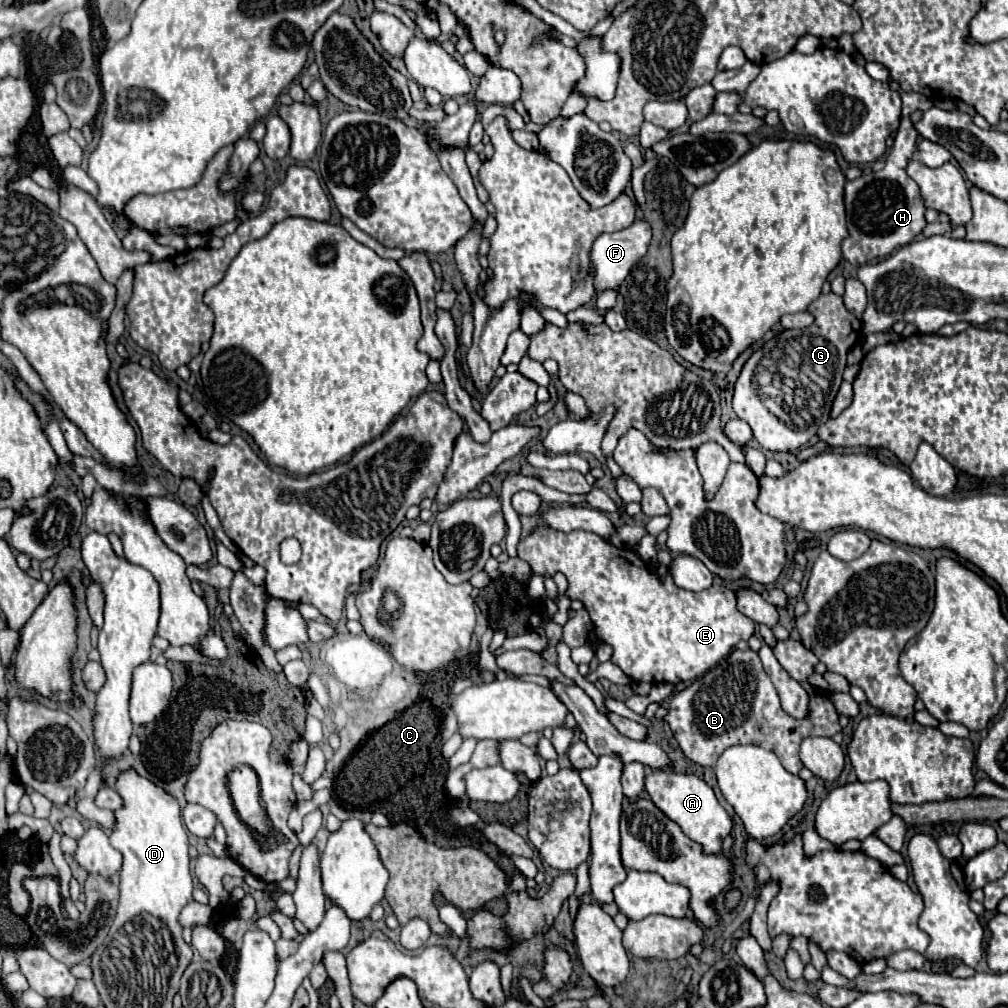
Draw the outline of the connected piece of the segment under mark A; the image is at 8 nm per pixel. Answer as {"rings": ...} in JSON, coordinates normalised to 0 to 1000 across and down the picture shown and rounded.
{"rings":[[[647,765],[641,771],[641,785],[645,787],[645,793],[655,801],[669,816],[675,818],[675,822],[690,836],[696,838],[700,848],[714,846],[718,830],[726,822],[726,813],[722,811],[720,803],[712,797],[708,791],[708,785],[690,769],[681,767],[669,767],[669,765]]]}

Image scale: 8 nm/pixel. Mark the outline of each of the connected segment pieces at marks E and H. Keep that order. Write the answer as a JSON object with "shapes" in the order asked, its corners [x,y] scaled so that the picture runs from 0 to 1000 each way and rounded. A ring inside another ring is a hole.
{"shapes":[[[[534,521],[528,529],[514,539],[514,553],[520,555],[530,570],[550,572],[552,566],[560,568],[563,574],[562,590],[567,596],[577,596],[587,614],[587,632],[591,638],[603,638],[607,642],[605,656],[613,660],[629,678],[687,678],[702,664],[712,660],[714,654],[722,652],[732,636],[742,636],[750,618],[730,606],[730,592],[722,582],[698,584],[696,588],[687,588],[671,582],[667,568],[663,566],[659,574],[649,566],[647,561],[639,559],[629,545],[613,543],[603,535],[583,529],[583,527],[565,527],[558,529],[544,521]]],[[[895,92],[895,100],[897,100],[895,120],[893,120],[893,128],[889,132],[887,144],[883,148],[883,154],[879,158],[879,166],[871,172],[855,174],[847,180],[841,180],[837,188],[843,235],[835,239],[835,253],[839,259],[843,259],[849,265],[883,253],[887,247],[909,237],[909,233],[913,233],[919,223],[919,217],[917,217],[919,207],[913,197],[911,184],[899,174],[899,164],[903,156],[907,154],[907,142],[911,134],[903,118],[903,112],[909,108],[921,108],[925,100],[909,92]]]]}

